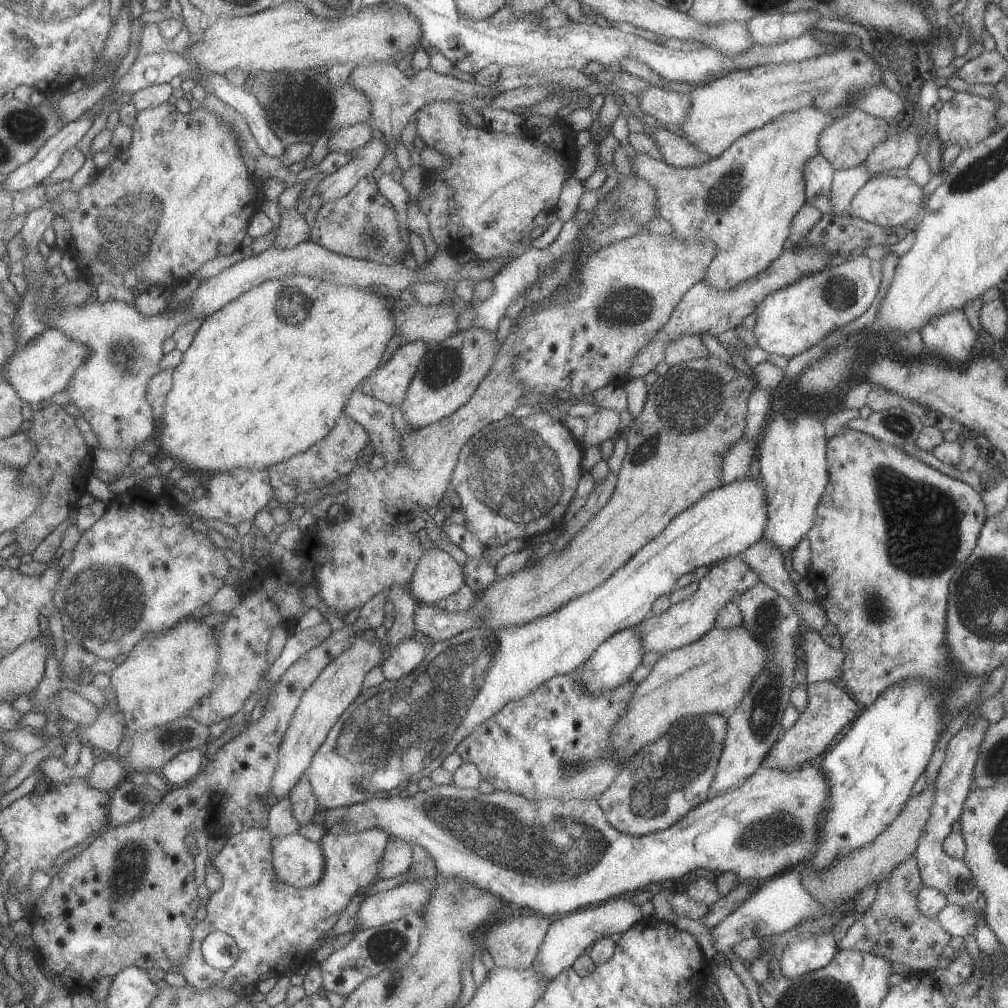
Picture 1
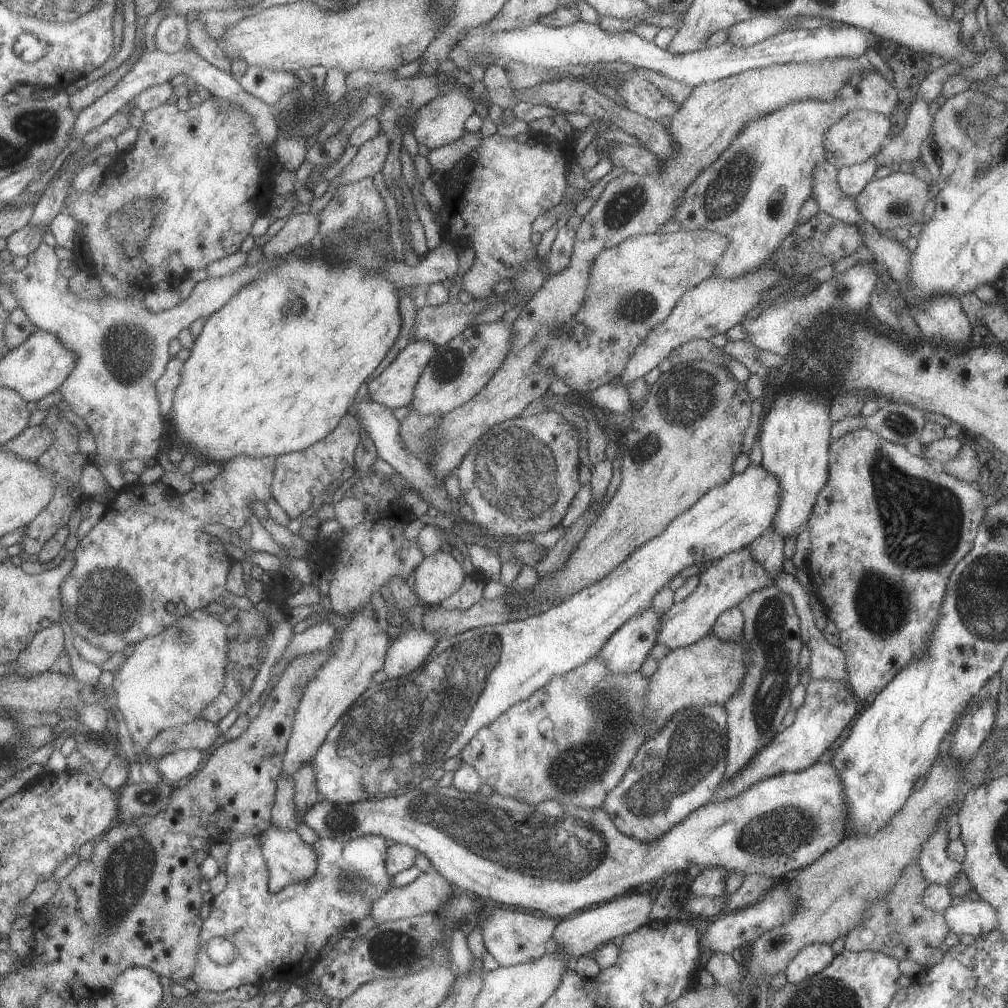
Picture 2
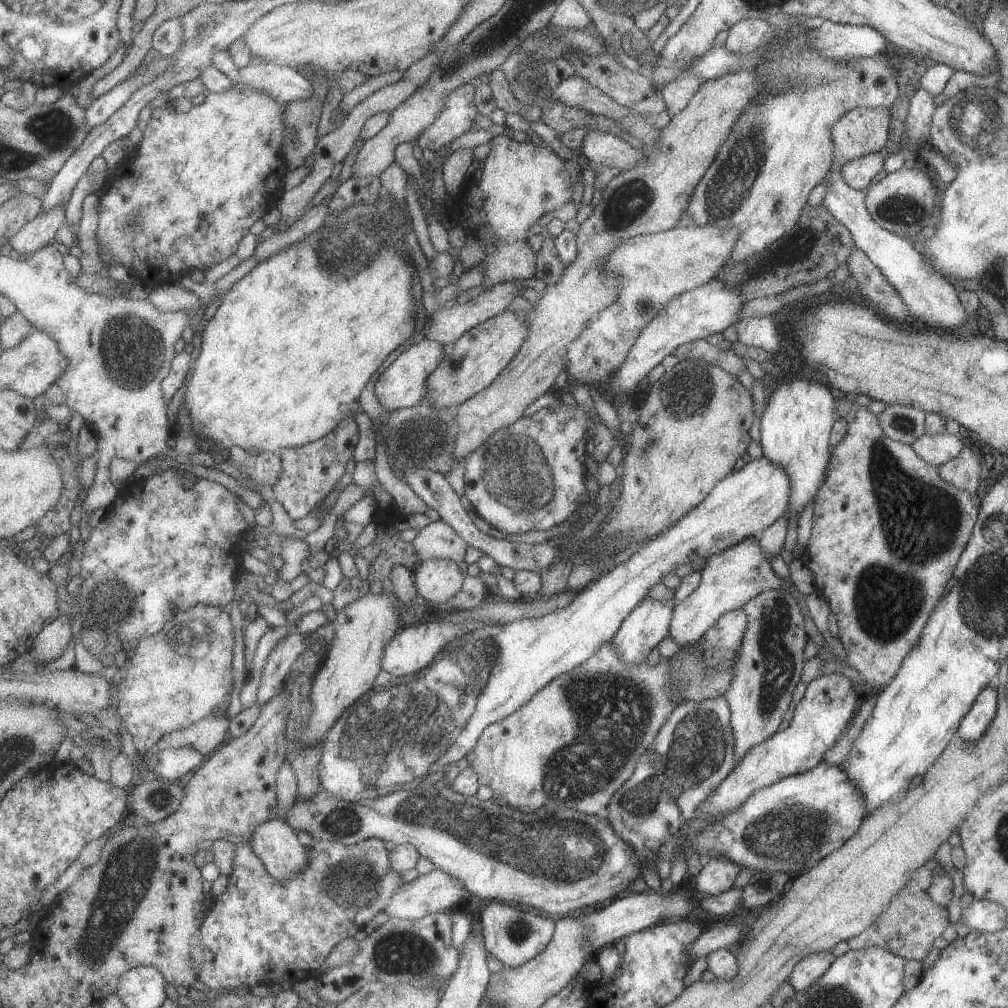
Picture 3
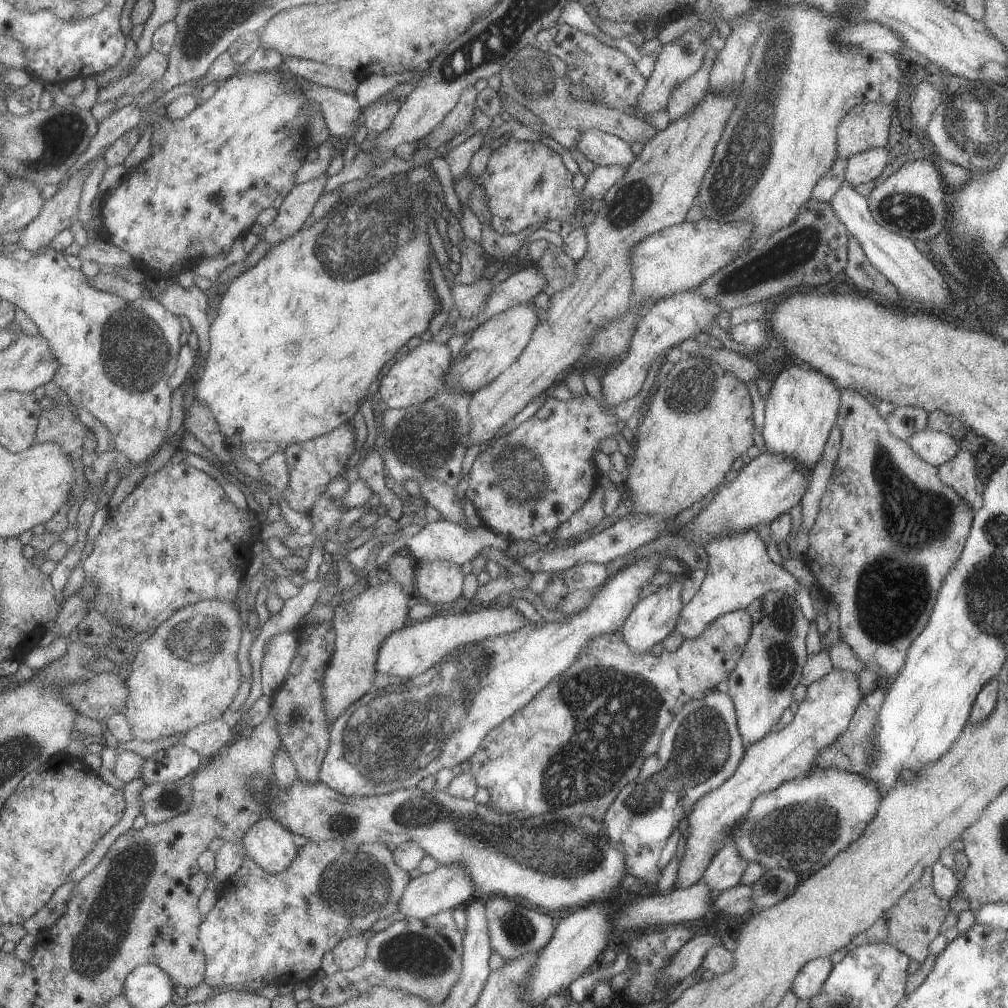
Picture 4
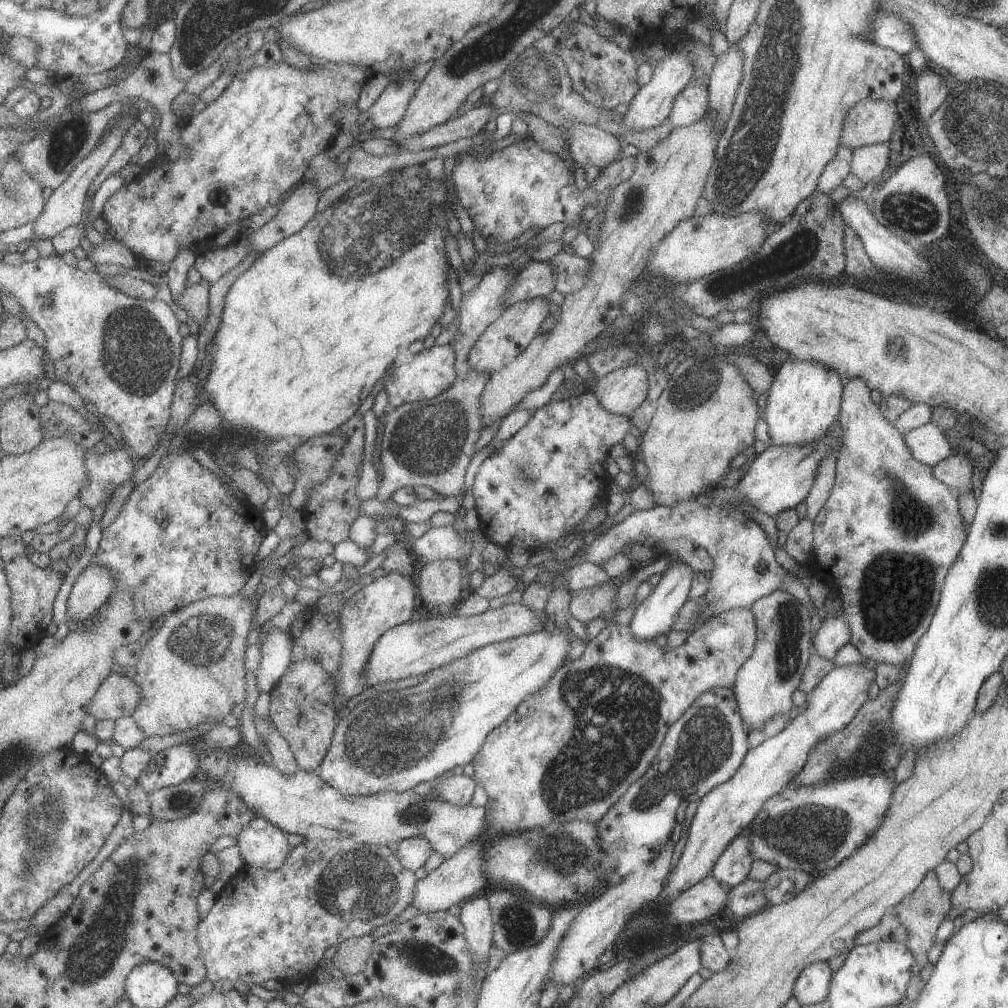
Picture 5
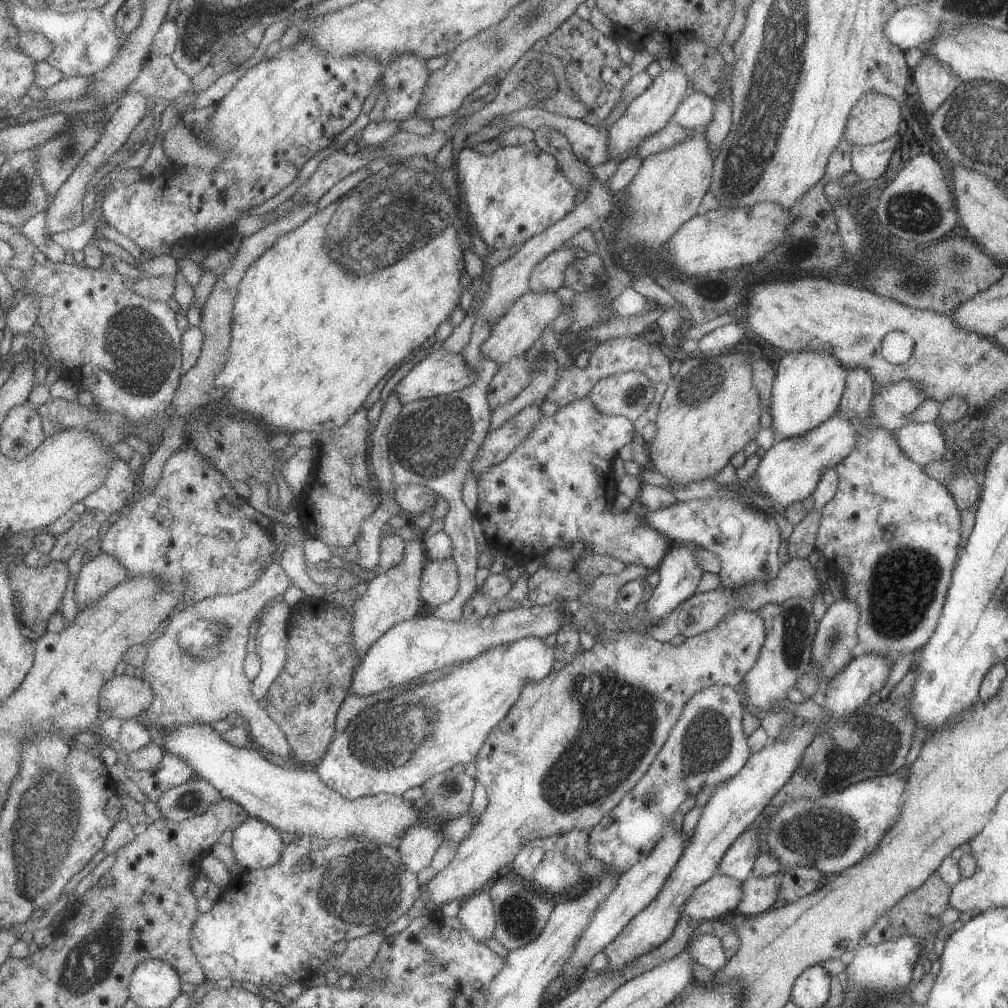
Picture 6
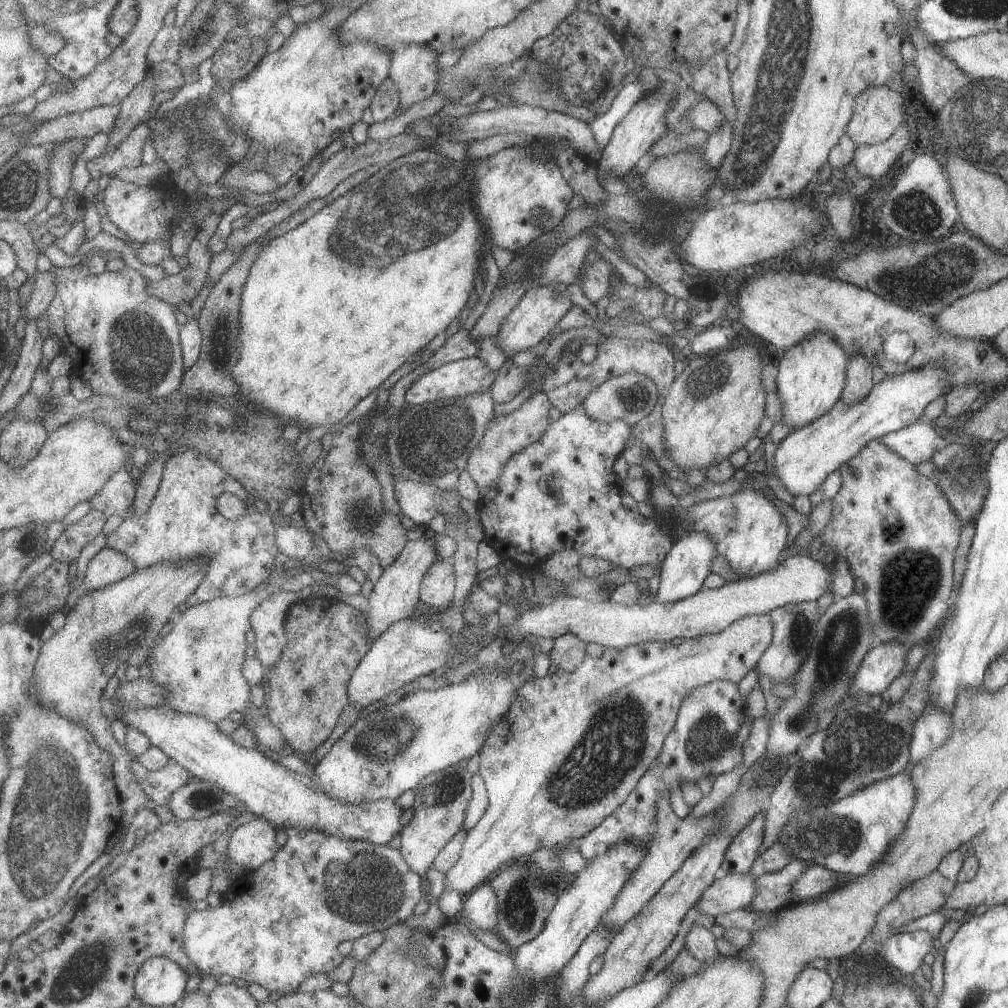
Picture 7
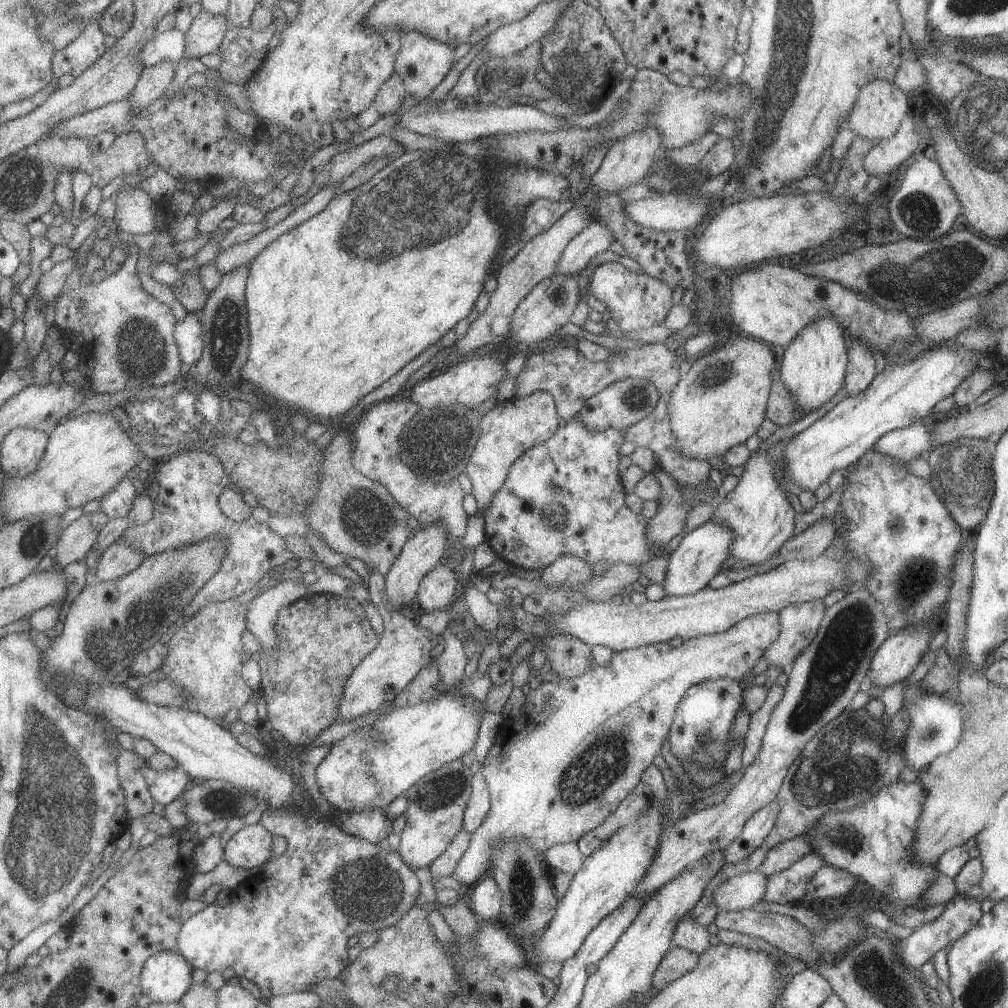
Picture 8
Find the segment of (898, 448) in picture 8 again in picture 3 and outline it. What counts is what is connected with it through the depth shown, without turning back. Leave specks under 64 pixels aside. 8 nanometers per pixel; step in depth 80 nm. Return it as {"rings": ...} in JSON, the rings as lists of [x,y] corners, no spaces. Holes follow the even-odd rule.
{"rings":[[[924,432],[910,444],[910,447],[927,464],[939,467],[944,462],[957,456],[963,448],[963,444],[960,441],[960,434],[952,435],[945,432],[928,435]]]}

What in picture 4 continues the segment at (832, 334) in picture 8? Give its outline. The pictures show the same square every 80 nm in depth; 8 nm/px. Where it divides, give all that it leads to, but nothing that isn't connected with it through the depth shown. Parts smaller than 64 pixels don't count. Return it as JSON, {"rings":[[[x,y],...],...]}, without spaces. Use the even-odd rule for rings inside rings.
{"rings":[[[792,365],[783,368],[770,382],[764,403],[762,438],[766,451],[781,453],[803,465],[808,474],[819,460],[831,427],[835,426],[840,405],[840,388],[818,370]]]}

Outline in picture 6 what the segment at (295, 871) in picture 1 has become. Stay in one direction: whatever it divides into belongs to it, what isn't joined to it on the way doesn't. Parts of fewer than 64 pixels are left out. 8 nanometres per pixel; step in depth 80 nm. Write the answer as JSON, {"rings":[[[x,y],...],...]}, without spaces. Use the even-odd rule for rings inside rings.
{"rings":[[[247,817],[232,830],[230,847],[244,870],[262,869],[274,865],[285,846],[277,829],[255,817]]]}

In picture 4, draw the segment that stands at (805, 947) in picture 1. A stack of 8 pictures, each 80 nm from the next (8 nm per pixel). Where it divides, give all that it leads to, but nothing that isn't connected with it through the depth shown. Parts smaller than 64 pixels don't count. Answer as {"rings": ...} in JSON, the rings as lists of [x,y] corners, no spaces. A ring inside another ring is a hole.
{"rings":[[[816,958],[806,962],[795,975],[790,991],[800,1003],[812,999],[821,990],[822,984],[829,976],[832,963],[829,958]]]}

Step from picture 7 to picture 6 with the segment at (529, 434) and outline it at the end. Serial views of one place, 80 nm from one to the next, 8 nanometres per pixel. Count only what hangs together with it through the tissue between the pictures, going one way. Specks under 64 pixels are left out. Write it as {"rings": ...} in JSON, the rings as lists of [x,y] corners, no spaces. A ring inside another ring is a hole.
{"rings":[[[529,404],[500,426],[487,431],[486,437],[479,445],[471,459],[469,473],[477,480],[493,465],[500,463],[518,443],[523,442],[526,434],[539,422],[540,404]]]}

